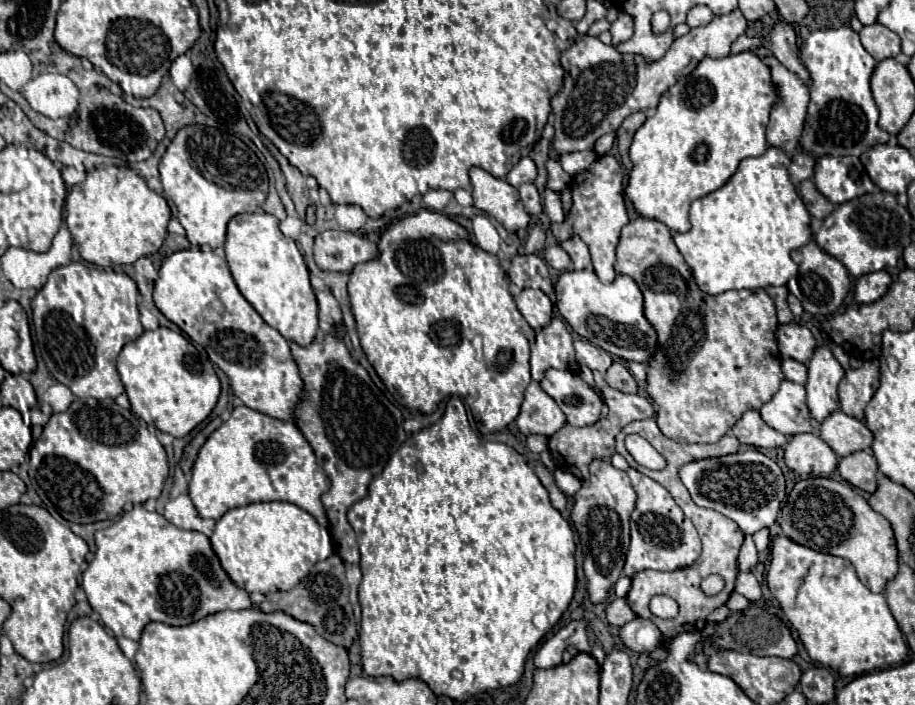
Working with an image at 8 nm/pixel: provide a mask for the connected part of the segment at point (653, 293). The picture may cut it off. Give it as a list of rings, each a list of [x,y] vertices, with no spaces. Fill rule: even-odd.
[[[642,215],[622,229],[616,257],[616,273],[636,281],[644,295],[644,317],[658,333],[658,349],[648,359],[646,391],[658,405],[656,423],[668,439],[678,443],[714,443],[724,437],[748,409],[760,409],[774,397],[784,373],[780,369],[780,353],[774,337],[774,329],[778,327],[776,309],[764,289],[726,291],[720,295],[700,291],[690,267],[672,241],[670,229],[662,221]]]

